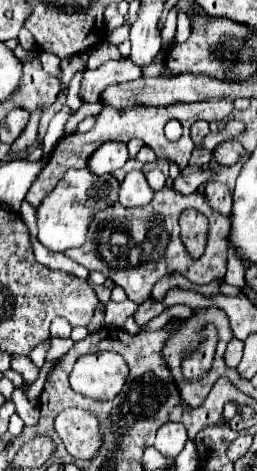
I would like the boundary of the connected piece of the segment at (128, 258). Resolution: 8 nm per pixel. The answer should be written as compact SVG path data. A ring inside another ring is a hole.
M165 188L155 192L153 202L145 208L125 208L115 202L109 210L97 214L97 222L93 222L85 246L65 250L65 254L87 270L119 272L119 284L135 284L135 304L143 304L151 298L155 282L175 272L183 274L193 284L207 284L213 278L223 278L227 270L227 236L229 218L221 218L215 210L209 210L203 194L181 196ZM187 208L199 210L209 221L208 241L203 256L197 260L191 258L179 234L179 216Z

